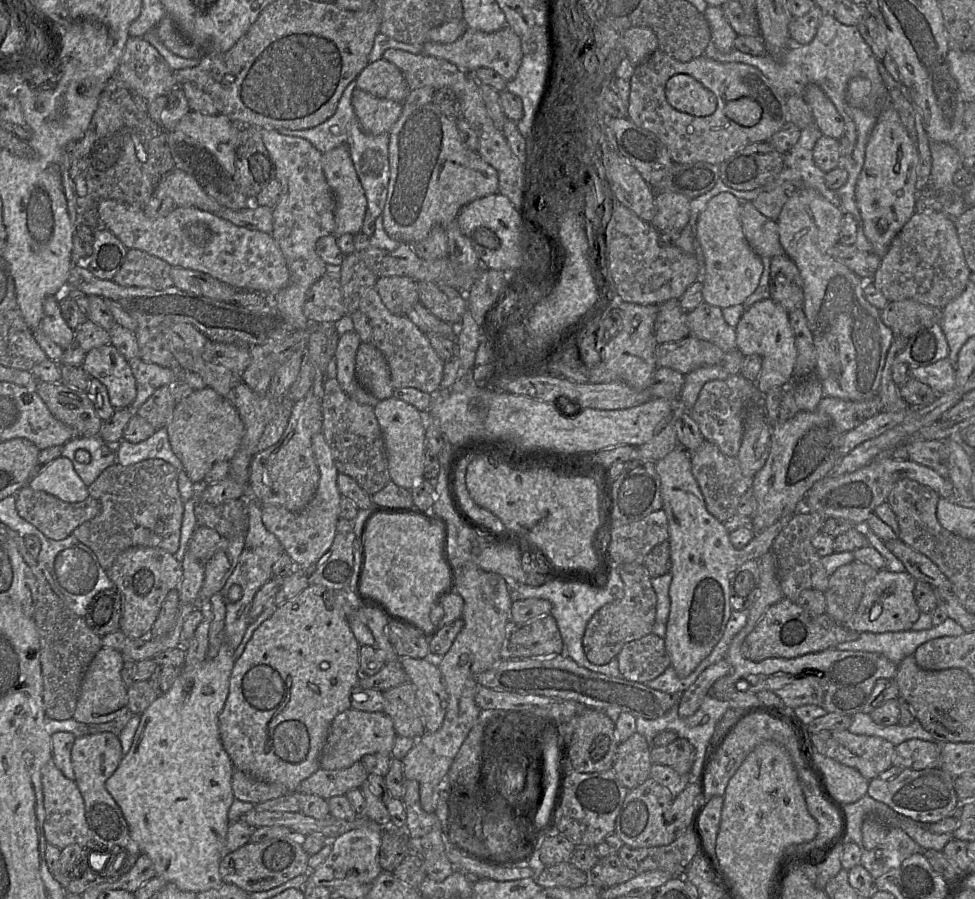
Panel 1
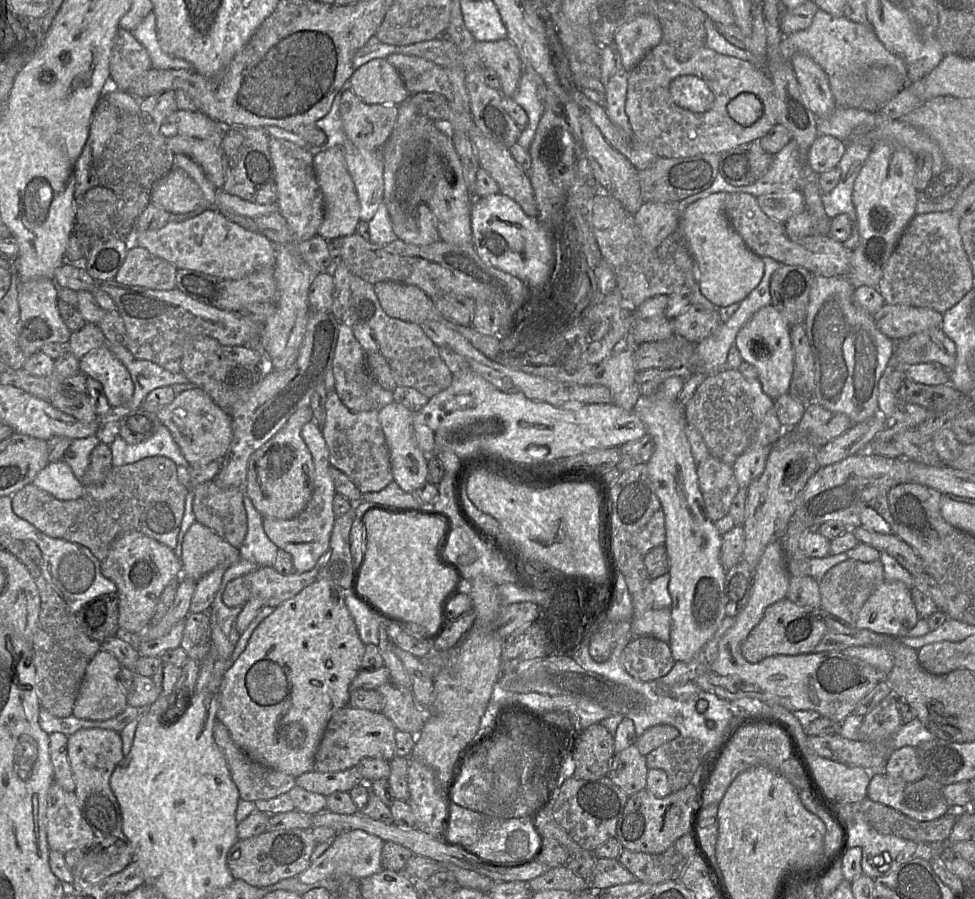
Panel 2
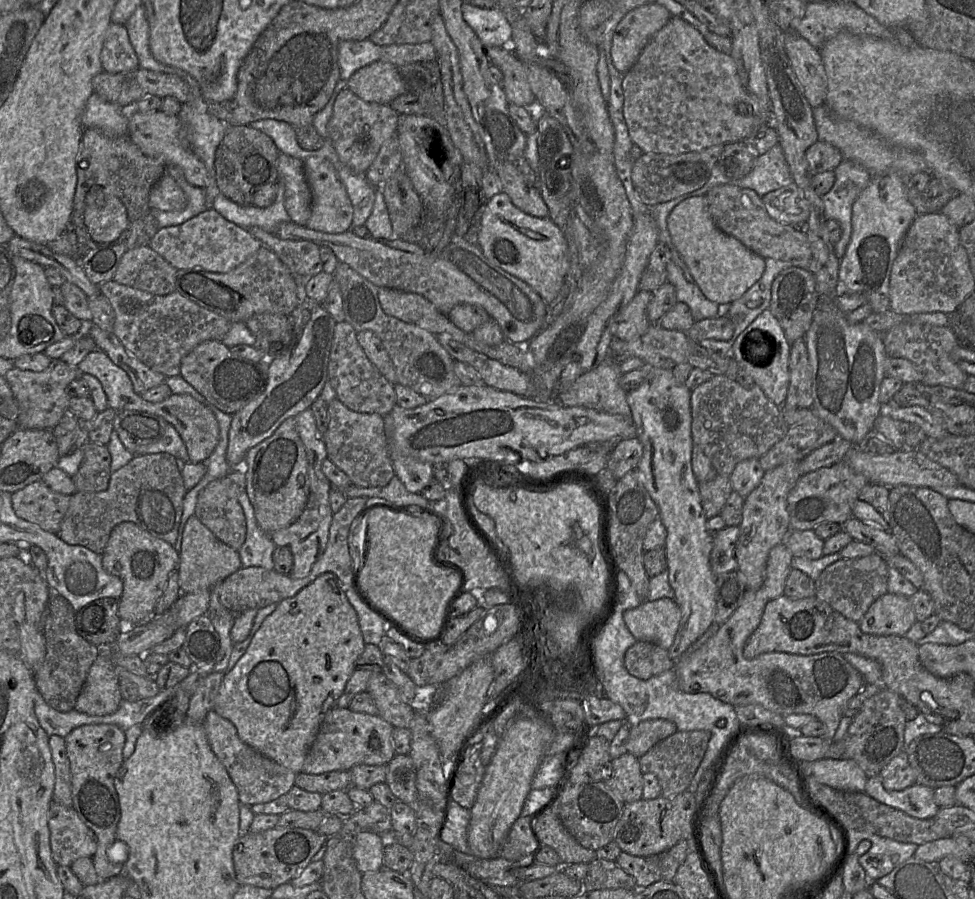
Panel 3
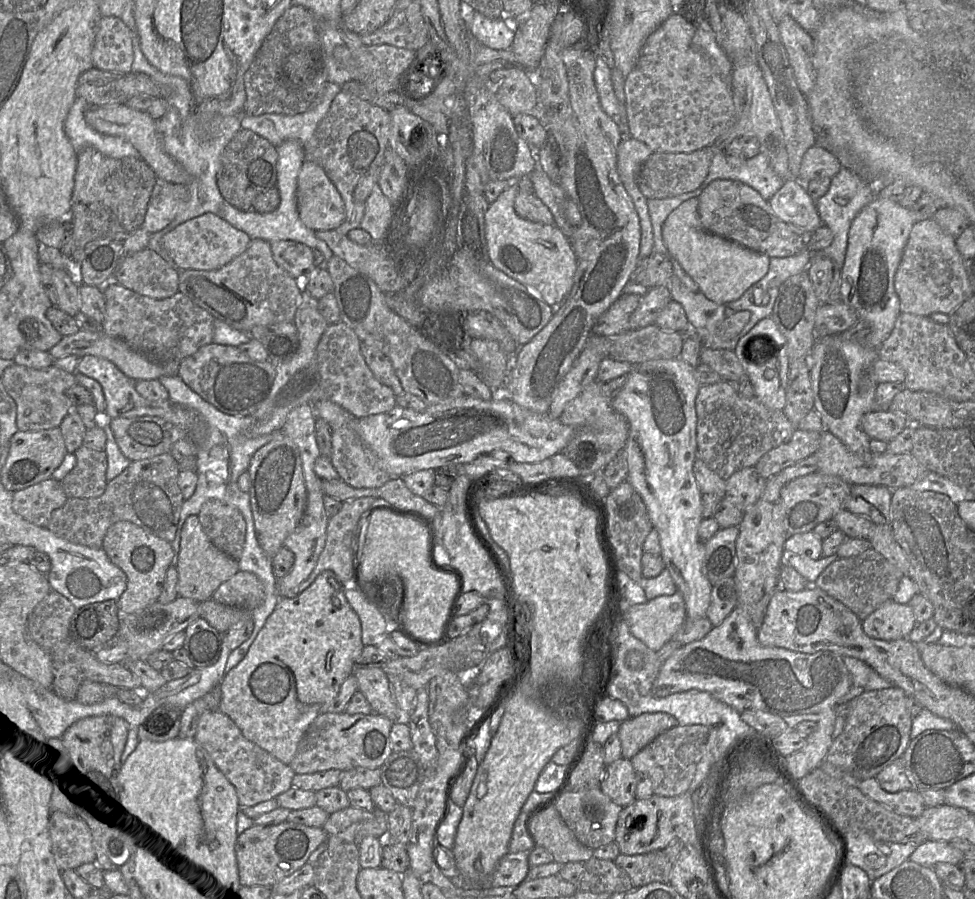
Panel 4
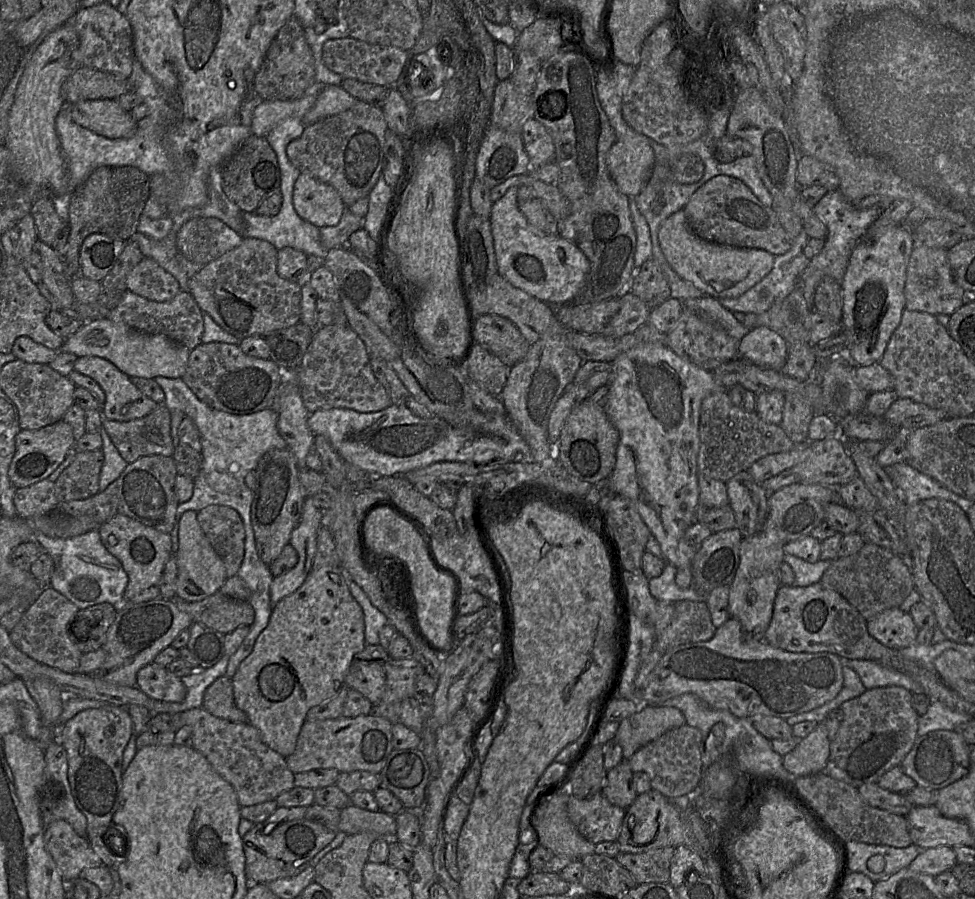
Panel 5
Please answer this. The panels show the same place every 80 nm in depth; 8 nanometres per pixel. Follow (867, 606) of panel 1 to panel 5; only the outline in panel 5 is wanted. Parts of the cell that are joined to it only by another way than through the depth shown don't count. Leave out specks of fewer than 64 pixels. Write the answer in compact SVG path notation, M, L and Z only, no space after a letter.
M897 608L882 611L866 622L870 636L886 647L904 649L916 643L918 628L909 612Z

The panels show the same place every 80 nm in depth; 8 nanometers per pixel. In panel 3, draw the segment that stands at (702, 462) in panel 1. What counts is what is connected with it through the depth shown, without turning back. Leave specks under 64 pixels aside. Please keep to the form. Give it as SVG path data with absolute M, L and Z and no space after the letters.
M717 474L714 479L698 483L702 509L708 519L718 516L733 492L729 476Z

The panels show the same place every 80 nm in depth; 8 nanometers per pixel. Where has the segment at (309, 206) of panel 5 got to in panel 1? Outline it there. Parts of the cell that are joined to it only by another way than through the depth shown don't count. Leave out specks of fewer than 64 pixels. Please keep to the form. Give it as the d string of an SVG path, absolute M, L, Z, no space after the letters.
M337 146L321 157L322 169L336 199L333 235L356 235L367 213L367 199L346 146Z

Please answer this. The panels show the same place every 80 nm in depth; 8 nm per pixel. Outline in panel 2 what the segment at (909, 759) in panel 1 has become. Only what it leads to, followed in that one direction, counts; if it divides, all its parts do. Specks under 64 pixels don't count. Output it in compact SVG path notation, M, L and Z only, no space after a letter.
M903 746L893 750L886 762L885 771L906 782L916 782L926 776L916 747L913 746Z

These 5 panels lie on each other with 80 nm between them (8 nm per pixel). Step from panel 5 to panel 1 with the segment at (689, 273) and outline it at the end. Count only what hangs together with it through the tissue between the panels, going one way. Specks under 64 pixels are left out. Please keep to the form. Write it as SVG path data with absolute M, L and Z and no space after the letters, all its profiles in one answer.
M722 192L709 200L706 208L700 213L695 226L695 255L700 265L703 299L705 303L720 309L742 305L758 287L763 273L764 265L761 258L752 250L743 234L740 210L740 200L728 192Z

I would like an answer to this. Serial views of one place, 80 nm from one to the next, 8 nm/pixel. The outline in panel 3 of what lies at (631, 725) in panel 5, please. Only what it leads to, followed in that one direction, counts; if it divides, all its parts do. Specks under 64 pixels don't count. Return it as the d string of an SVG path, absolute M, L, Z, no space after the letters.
M649 719L630 727L626 745L628 753L640 758L655 744L676 733L675 723L665 719Z

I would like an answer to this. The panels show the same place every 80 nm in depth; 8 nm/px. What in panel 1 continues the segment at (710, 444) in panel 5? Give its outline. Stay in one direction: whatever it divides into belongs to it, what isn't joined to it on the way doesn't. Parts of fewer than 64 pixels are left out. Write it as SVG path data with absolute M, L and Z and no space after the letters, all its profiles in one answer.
M740 373L728 376L725 379L708 381L701 389L698 399L689 413L697 423L703 438L730 457L736 457L744 430L744 412L750 398L760 399L763 403L763 395L760 393L756 382L750 381Z

